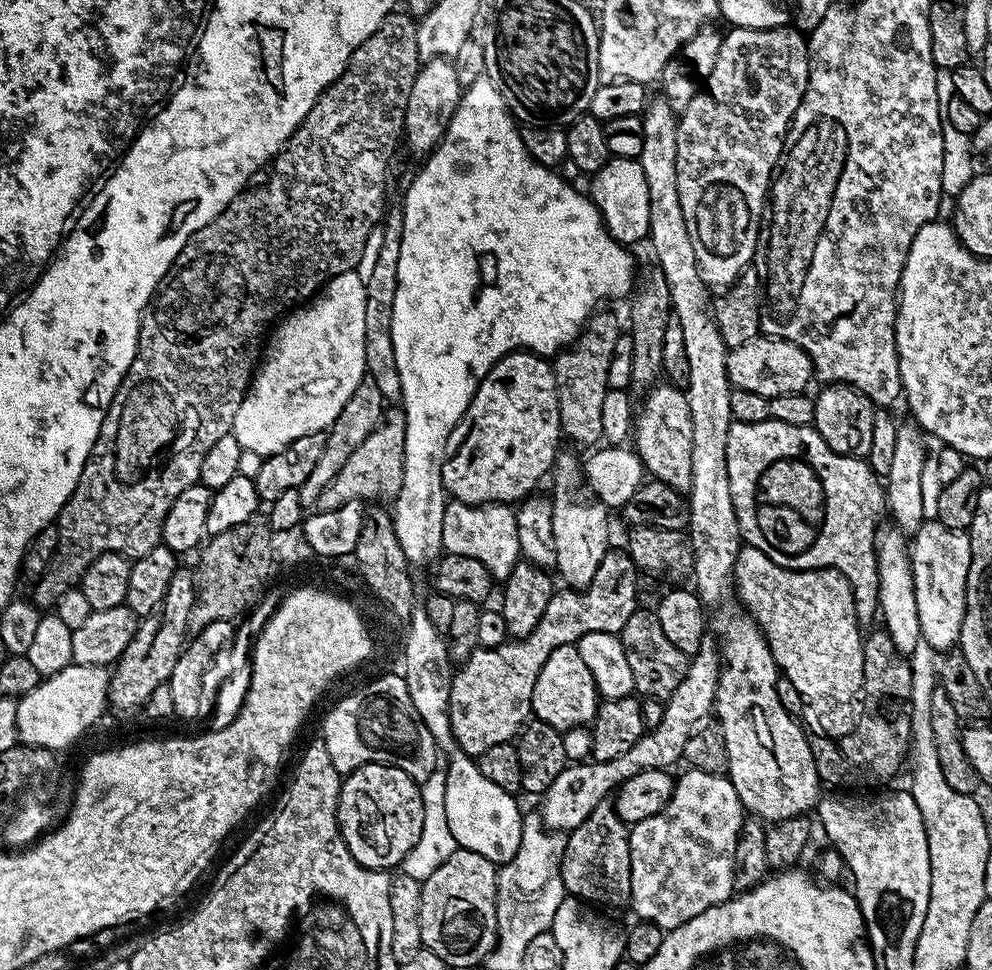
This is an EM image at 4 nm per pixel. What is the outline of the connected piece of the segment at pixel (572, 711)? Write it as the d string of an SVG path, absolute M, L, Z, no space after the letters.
M576 645L558 646L558 650L546 658L546 666L542 666L538 682L534 682L532 716L565 733L570 728L591 725L597 703L596 683L586 662L582 662L582 654L578 654Z

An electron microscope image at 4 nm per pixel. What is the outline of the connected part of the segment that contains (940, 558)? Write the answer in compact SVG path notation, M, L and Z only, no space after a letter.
M935 518L925 519L921 528L911 537L910 557L923 643L925 645L928 643L932 648L942 648L941 650L955 649L960 638L962 618L966 610L967 571L970 570L971 560L968 533L963 528L947 528Z

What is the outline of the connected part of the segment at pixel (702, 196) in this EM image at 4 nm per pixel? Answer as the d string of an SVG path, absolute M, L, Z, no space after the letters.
M785 26L782 28L733 28L729 27L723 33L720 41L720 49L718 50L718 62L714 62L714 70L710 70L707 80L704 81L701 90L690 102L690 106L686 106L684 112L679 113L678 116L678 202L682 202L682 218L686 218L686 230L690 234L690 242L694 242L694 254L698 254L698 266L700 273L704 279L705 284L715 286L715 284L722 284L721 286L729 286L742 274L745 267L751 265L756 259L756 243L761 243L762 240L762 221L766 216L766 201L770 196L770 185L773 175L776 170L776 163L780 161L780 156L784 152L784 139L788 136L788 127L792 125L794 114L798 110L798 106L804 97L804 91L808 85L808 41L805 33L799 32L794 26Z

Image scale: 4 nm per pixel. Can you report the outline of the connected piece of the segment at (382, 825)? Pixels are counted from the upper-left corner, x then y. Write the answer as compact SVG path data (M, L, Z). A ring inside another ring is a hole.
M363 764L360 768L347 773L343 777L340 785L340 797L338 798L338 806L336 807L336 821L340 823L340 837L346 842L346 846L350 850L350 854L354 859L367 868L377 870L392 870L392 867L403 865L406 854L410 854L410 850L414 850L414 842L418 842L418 837L422 835L422 814L424 807L422 806L422 794L420 793L421 785L410 778L410 774L406 774L402 770L398 770L394 766L386 766L385 764Z

